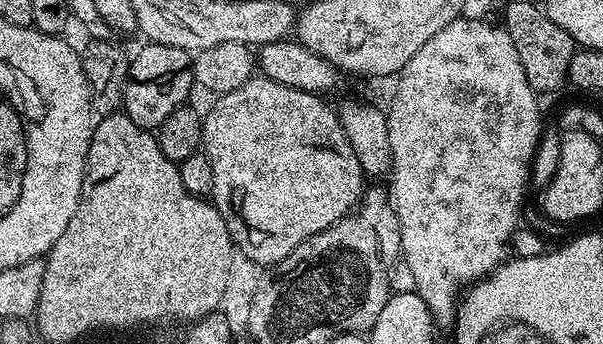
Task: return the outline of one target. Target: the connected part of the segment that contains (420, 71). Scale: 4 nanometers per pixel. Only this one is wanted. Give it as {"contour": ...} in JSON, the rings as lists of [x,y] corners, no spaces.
{"contour":[[[454,19],[444,29],[440,29],[434,37],[425,41],[420,53],[404,65],[397,76],[398,84],[394,87],[394,96],[390,99],[390,109],[385,112],[387,131],[391,146],[391,167],[388,175],[388,194],[394,204],[394,212],[400,225],[402,238],[401,258],[406,259],[406,267],[414,278],[413,290],[428,305],[435,324],[453,324],[460,306],[460,296],[464,289],[485,279],[491,271],[495,271],[507,262],[512,251],[512,240],[520,226],[518,214],[522,211],[522,198],[526,195],[526,182],[530,179],[530,162],[534,159],[534,150],[538,147],[538,134],[542,131],[542,119],[538,116],[539,96],[528,85],[528,77],[524,77],[524,65],[520,65],[520,57],[516,53],[516,45],[512,45],[512,37],[506,32],[505,26],[493,27],[482,19]]]}

